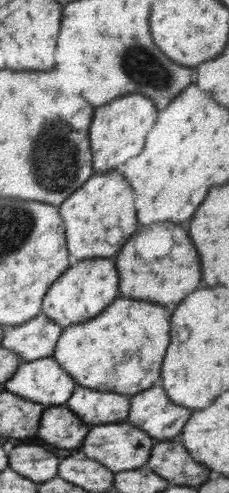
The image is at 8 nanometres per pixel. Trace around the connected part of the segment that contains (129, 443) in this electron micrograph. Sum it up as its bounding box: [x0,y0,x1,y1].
[80,421,156,474]

